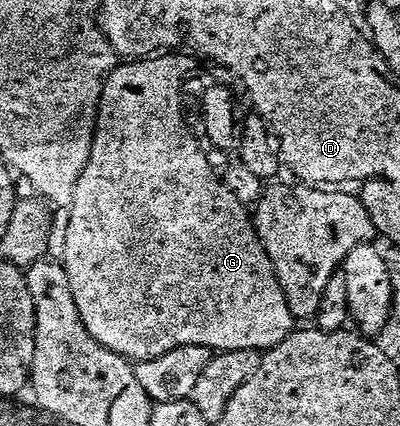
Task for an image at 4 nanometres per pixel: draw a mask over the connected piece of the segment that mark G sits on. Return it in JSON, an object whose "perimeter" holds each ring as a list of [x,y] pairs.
{"perimeter":[[[159,52],[137,60],[126,60],[130,62],[123,66],[122,63],[115,65],[103,78],[98,111],[94,117],[92,144],[88,160],[72,192],[68,207],[68,236],[64,236],[64,256],[60,260],[62,267],[66,269],[68,288],[72,288],[72,300],[76,300],[76,312],[80,312],[84,328],[88,328],[88,332],[101,346],[134,362],[164,356],[164,352],[172,352],[172,348],[180,348],[184,344],[200,344],[208,347],[211,352],[236,348],[265,352],[280,344],[280,340],[290,335],[296,326],[296,319],[290,315],[272,264],[254,231],[252,214],[247,203],[236,200],[236,196],[232,196],[232,192],[224,188],[221,177],[210,167],[205,152],[194,143],[195,135],[188,129],[188,122],[182,119],[182,106],[178,103],[177,90],[181,88],[182,77],[186,74],[186,58],[178,53],[182,52]]]}

